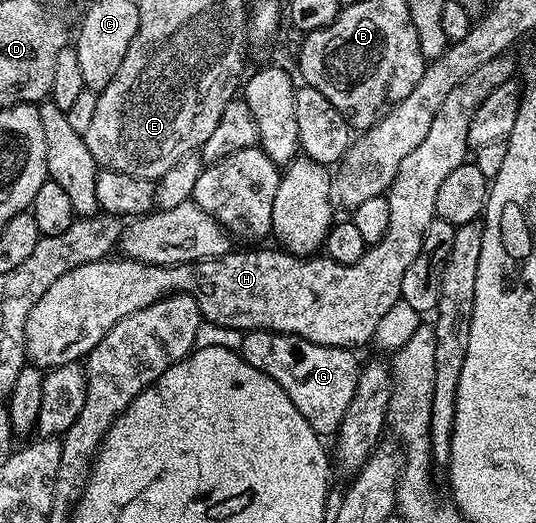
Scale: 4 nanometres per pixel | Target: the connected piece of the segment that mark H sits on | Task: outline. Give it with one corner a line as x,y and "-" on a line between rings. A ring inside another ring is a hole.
508,54
495,56
490,62
478,66
478,70
474,70
474,74
470,74
470,78
458,82
458,86
454,86
454,90
450,90
446,102
442,102
442,107
438,110
438,115
434,117
434,123
430,125
430,131
426,133
426,138
422,138
422,142
418,142
418,146
414,146
414,150
410,150
410,154
406,154
406,158
402,158
402,162
398,166
398,174
394,178
392,185
388,188
386,195
390,202
390,226
386,226
386,234
382,234
382,238
377,244
368,247
362,254
362,258
358,258
358,262
354,262
353,264
334,262
326,254
317,254
307,258
293,256
292,253
277,250
275,247
273,247
274,249
260,248
257,252
239,252
239,250
233,250
227,252
224,256
217,256
214,260
198,260
194,264
170,264
165,266
163,264
143,264
141,260
130,260
127,258
119,258
120,260
105,258
103,260
95,260
94,262
86,262
82,266
78,266
74,270
62,274
62,278
58,278
58,282
54,282
49,288
44,289
42,298
38,298
38,302
34,302
34,310
30,310
30,314
26,318
26,326
24,327
25,357
41,370
83,361
90,354
90,350
94,350
94,346
98,346
98,342
102,342
102,338
106,338
108,331
119,320
126,318
126,314
134,314
134,310
142,310
146,306
164,299
165,296
171,296
173,292
186,292
196,299
200,304
200,315
205,321
222,327
230,327
242,333
257,332
258,330
285,332
291,336
306,338
310,342
321,344
322,346
334,346
335,348
346,348
349,350
359,349
359,344
369,343
372,340
374,330
378,330
378,322
390,311
390,306
394,306
394,302
401,300
402,274
406,274
410,262
414,262
414,258
418,258
418,250
422,250
422,238
426,238
426,226
430,226
430,222
437,219
436,199
438,198
438,190
442,186
442,181
452,171
458,170
460,164
465,163
467,156
464,155
469,155
468,131
470,130
470,122
474,118
478,106
482,106
482,102
486,102
486,94
490,94
490,90
498,90
498,86
502,86
502,82
513,79
514,73
512,73
512,60
510,57
511,55

